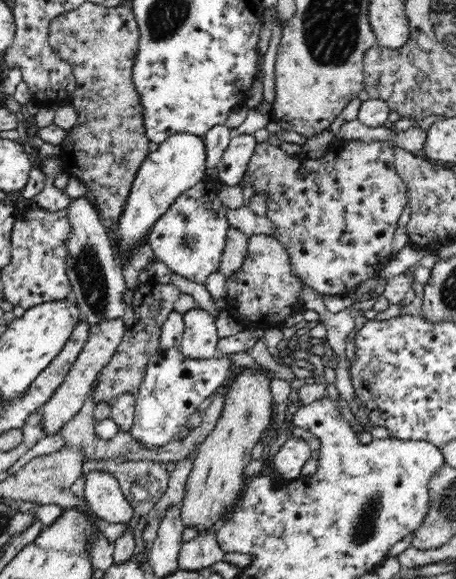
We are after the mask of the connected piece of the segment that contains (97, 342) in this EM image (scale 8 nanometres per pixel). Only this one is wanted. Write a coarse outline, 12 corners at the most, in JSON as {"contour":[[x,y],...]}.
{"contour":[[101,320],[42,406],[46,436],[83,409],[97,374],[125,335]]}

